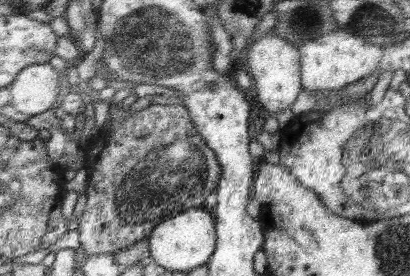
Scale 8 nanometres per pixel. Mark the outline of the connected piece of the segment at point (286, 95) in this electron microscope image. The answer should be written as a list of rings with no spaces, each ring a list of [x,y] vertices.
[[[269,33],[259,41],[250,41],[246,47],[246,66],[255,80],[257,104],[273,115],[293,105],[301,92],[301,53],[294,44],[283,36]]]

